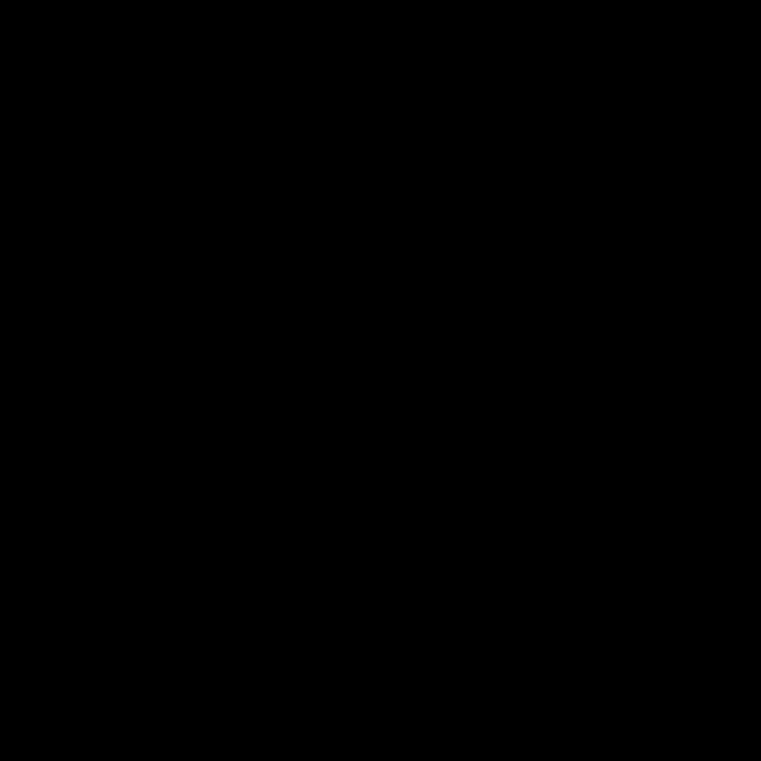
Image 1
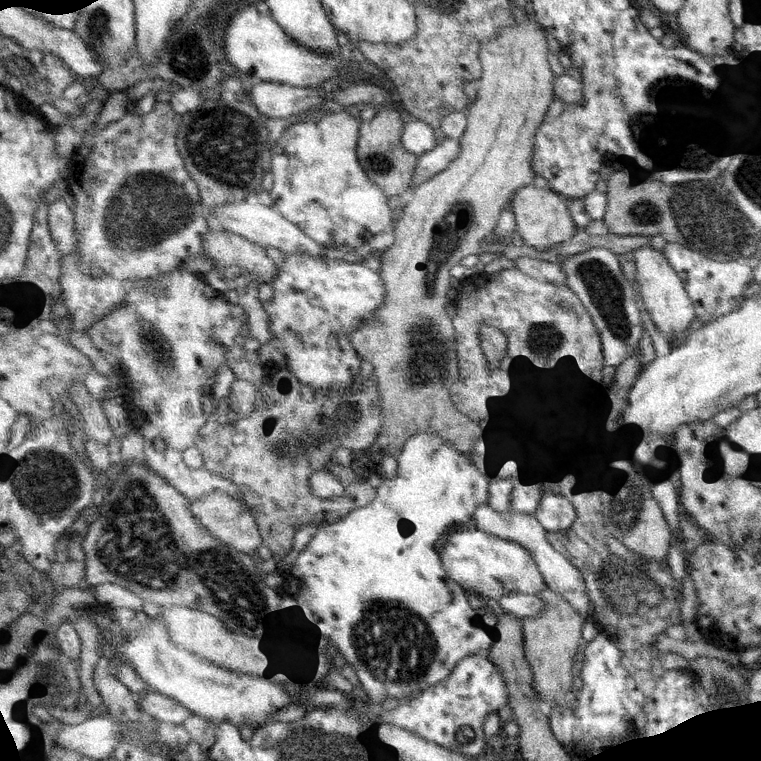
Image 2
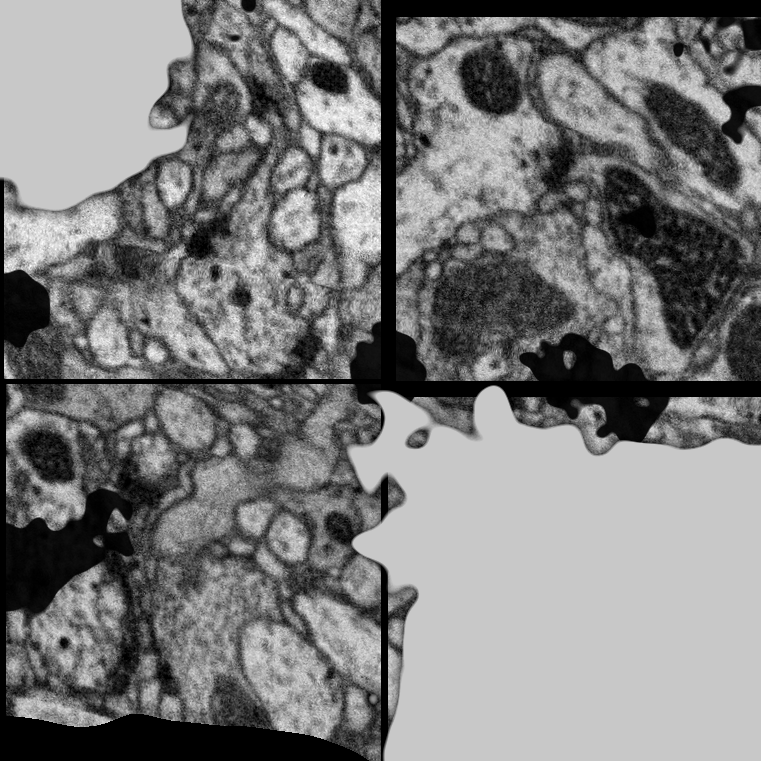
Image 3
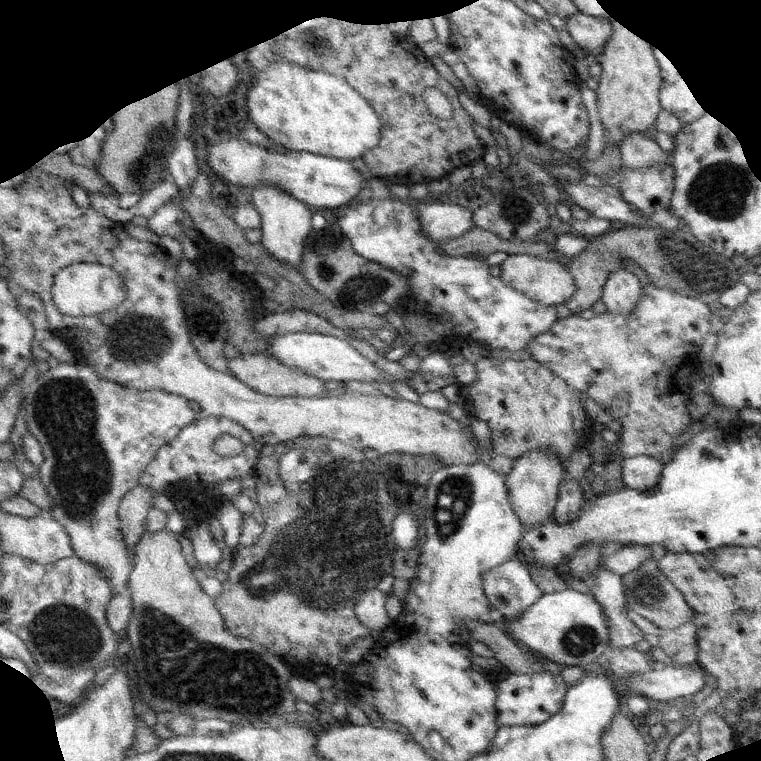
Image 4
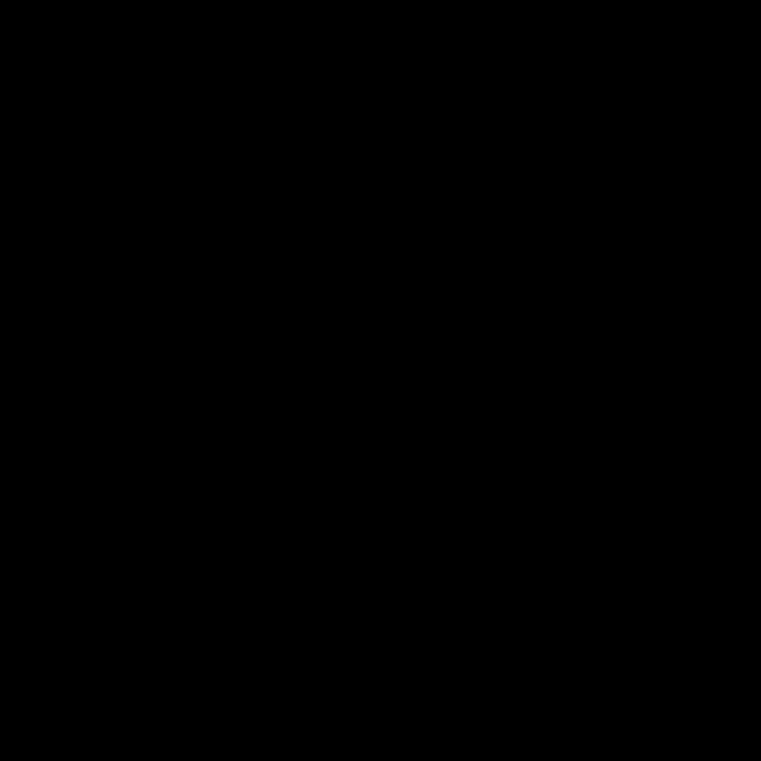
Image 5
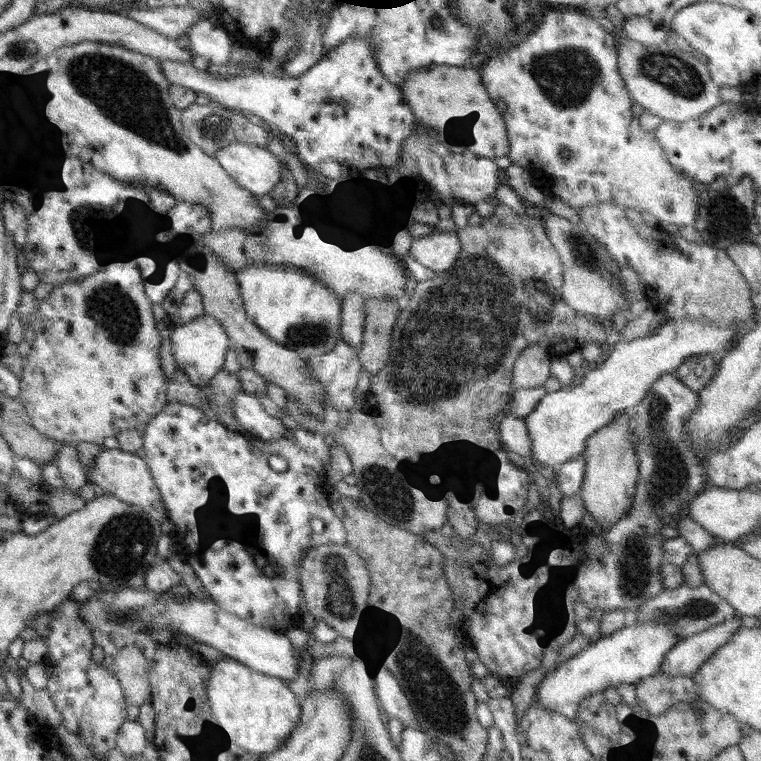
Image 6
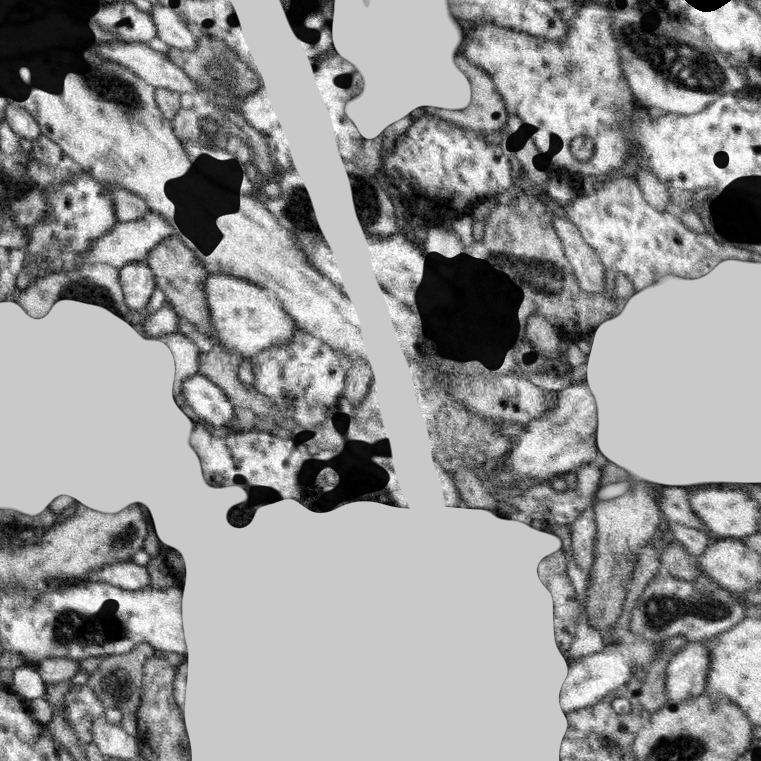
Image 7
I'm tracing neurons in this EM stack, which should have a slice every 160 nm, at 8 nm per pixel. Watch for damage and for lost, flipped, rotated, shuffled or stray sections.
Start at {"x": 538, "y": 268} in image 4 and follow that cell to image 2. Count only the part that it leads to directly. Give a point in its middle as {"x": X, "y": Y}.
{"x": 543, "y": 218}

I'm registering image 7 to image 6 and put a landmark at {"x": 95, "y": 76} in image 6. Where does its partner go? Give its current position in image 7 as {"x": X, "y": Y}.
{"x": 92, "y": 77}

